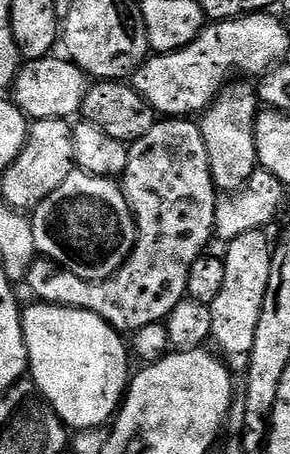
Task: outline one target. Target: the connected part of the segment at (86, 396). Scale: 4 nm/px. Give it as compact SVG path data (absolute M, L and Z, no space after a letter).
M38 301L32 304L32 307L22 308L23 336L27 346L30 382L37 385L37 389L58 413L60 421L68 428L84 431L110 424L127 393L129 382L129 370L127 371L129 347L126 342L123 344L124 336L110 327L104 319L88 311L72 307L54 307Z

